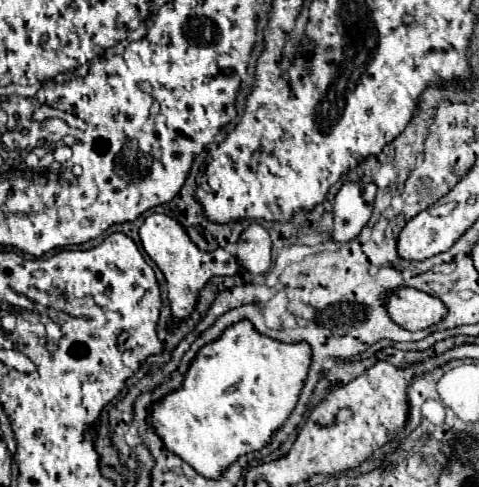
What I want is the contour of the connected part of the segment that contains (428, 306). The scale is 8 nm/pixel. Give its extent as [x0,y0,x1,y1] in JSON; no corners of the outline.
[387,287,447,331]

